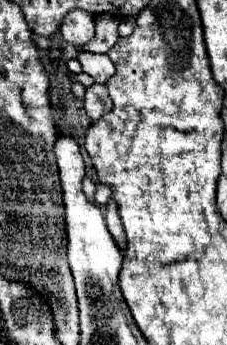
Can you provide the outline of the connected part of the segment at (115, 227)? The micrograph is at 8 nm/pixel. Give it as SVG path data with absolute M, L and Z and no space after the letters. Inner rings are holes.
M109 199L109 203L107 203L105 223L107 223L107 229L109 229L109 233L113 235L115 243L119 245L119 249L125 251L125 245L127 245L127 241L125 241L125 231L123 231L123 223L121 223L121 217L119 217L119 207L115 205L113 199Z

